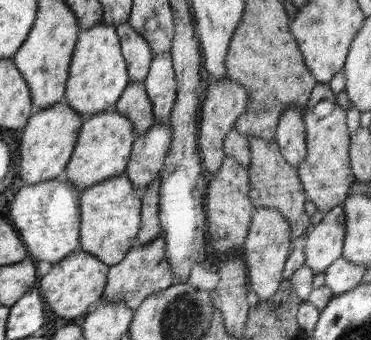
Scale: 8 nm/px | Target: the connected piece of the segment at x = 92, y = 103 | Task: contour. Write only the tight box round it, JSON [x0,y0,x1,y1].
[64,23,129,118]

